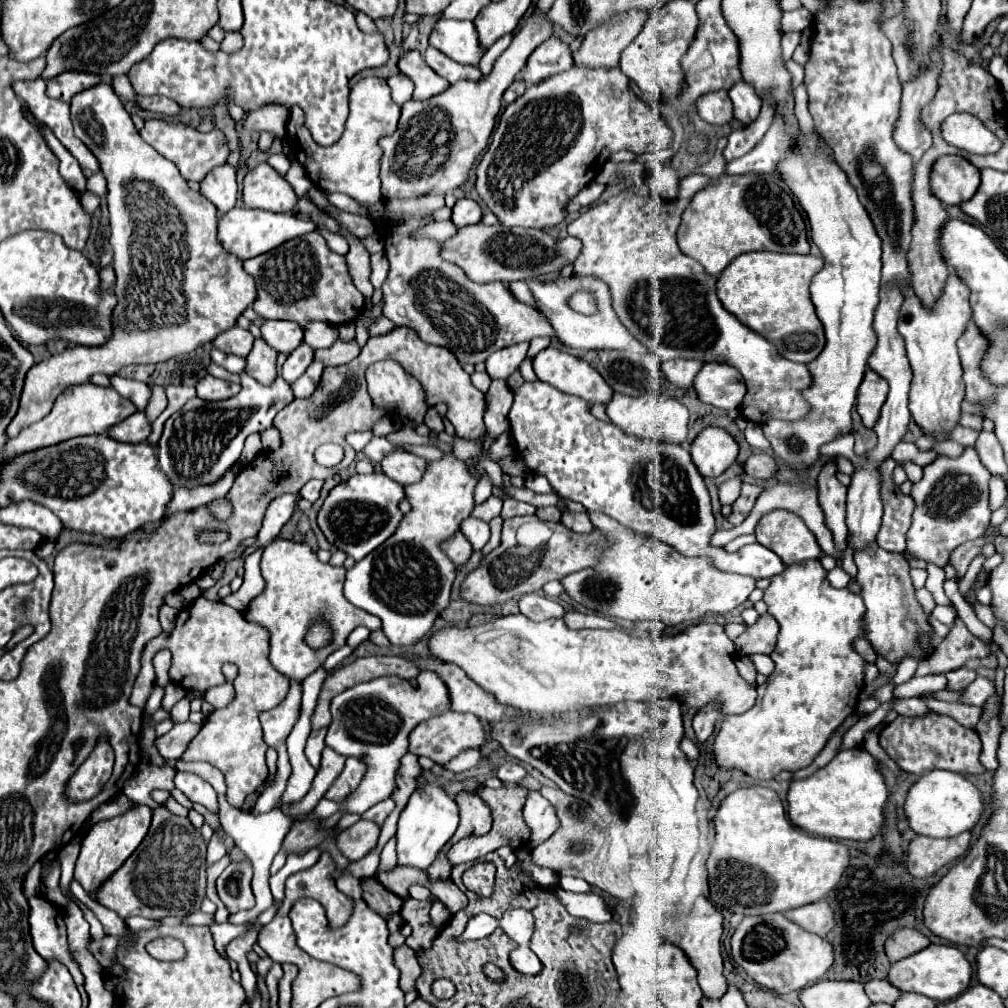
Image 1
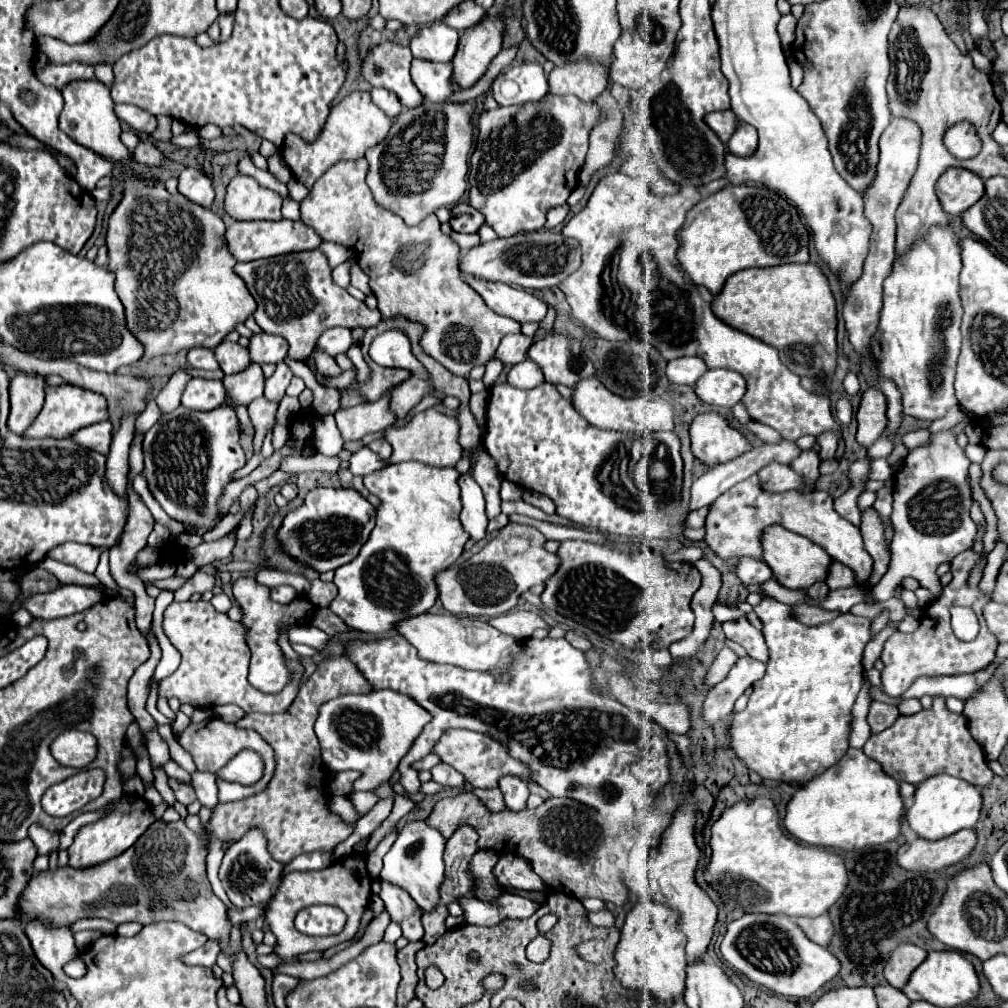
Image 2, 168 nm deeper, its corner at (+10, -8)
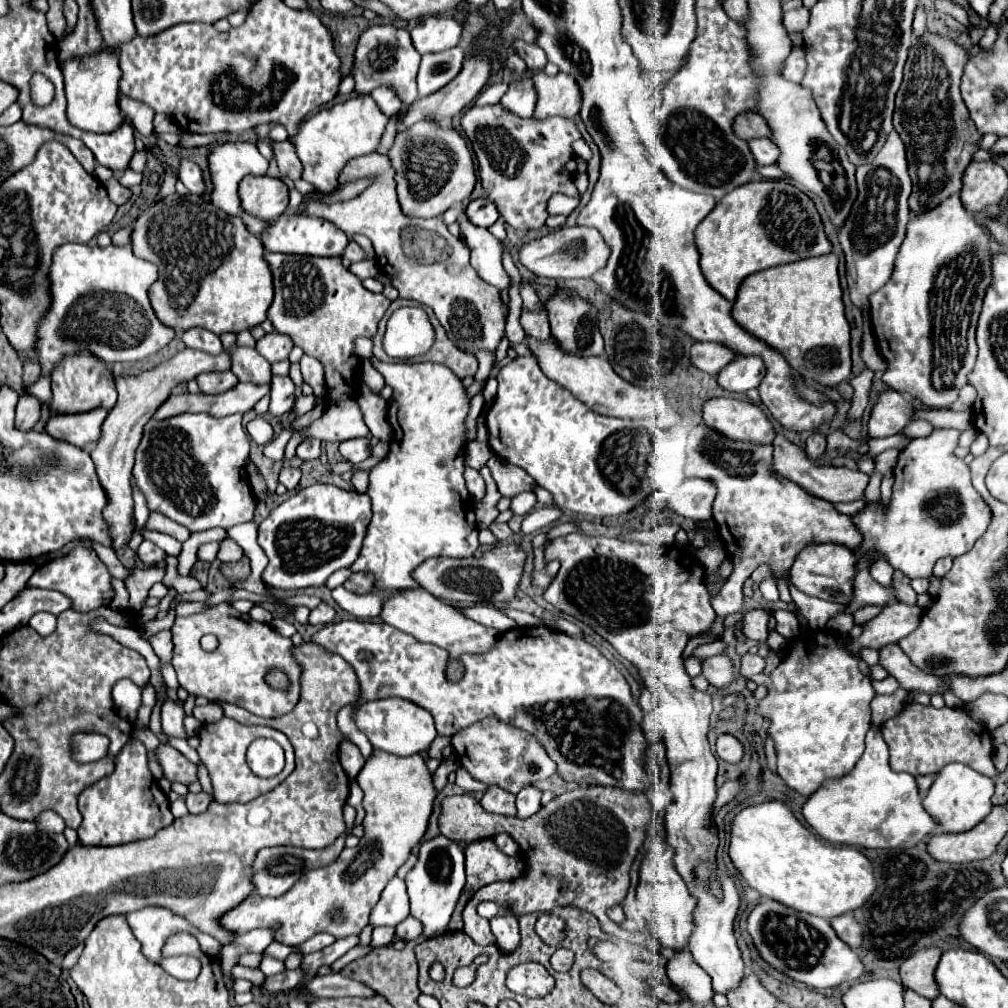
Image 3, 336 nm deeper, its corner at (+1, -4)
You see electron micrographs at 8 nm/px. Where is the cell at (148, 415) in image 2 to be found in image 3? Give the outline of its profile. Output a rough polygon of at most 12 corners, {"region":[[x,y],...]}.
{"region":[[230,370],[196,376],[202,394],[222,394],[238,378]]}

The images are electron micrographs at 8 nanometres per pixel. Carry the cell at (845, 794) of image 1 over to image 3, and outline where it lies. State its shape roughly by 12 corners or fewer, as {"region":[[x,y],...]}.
{"region":[[876,726],[802,816],[832,844],[910,848],[936,830]]}

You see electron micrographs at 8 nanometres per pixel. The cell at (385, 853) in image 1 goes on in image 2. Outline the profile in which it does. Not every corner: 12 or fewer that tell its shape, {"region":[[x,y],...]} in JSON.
{"region":[[381,882],[381,898],[409,942],[423,938],[421,912],[401,888]]}

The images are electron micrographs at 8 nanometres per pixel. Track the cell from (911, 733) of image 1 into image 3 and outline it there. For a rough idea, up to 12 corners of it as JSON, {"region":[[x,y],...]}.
{"region":[[906,708],[882,726],[890,768],[962,762],[996,778],[992,736],[962,708]]}

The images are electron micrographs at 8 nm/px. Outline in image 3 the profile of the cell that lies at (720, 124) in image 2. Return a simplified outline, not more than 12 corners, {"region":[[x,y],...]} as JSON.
{"region":[[744,112],[734,118],[734,134],[744,140],[770,138],[760,114]]}

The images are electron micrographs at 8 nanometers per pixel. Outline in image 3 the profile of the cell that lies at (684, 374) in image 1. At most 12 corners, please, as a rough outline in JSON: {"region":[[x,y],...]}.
{"region":[[696,342],[690,362],[716,376],[734,352],[722,344]]}

